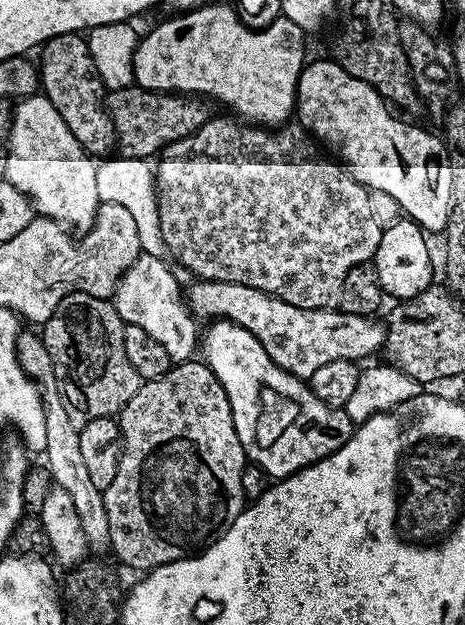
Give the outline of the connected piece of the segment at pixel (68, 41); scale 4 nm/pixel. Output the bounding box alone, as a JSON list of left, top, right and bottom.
[38,32,116,157]

